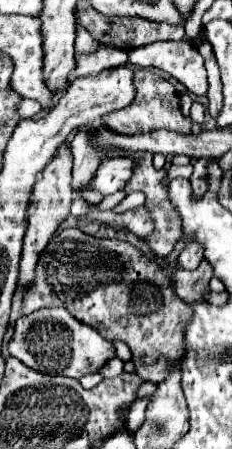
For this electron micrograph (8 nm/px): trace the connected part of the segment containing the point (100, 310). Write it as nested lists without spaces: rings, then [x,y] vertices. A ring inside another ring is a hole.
[[[63,229],[49,247],[41,253],[37,263],[35,285],[23,297],[23,313],[29,315],[43,307],[65,307],[77,321],[95,327],[109,341],[123,341],[131,353],[139,379],[157,383],[165,379],[165,369],[173,361],[181,361],[185,353],[185,315],[189,315],[189,303],[183,303],[173,291],[169,291],[167,271],[139,255],[131,245],[119,239],[97,239],[81,229]]]

